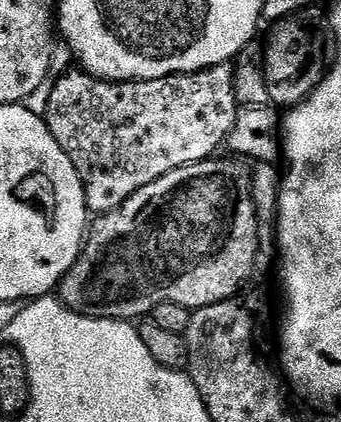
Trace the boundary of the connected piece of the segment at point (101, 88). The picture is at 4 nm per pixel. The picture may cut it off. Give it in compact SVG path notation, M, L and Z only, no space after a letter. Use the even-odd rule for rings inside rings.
M231 62L219 63L213 67L207 67L201 71L191 71L185 75L167 75L161 79L137 79L135 81L97 79L95 75L89 75L83 69L75 70L66 72L56 84L54 84L55 82L51 84L53 87L52 92L48 95L46 122L49 129L56 134L56 139L62 145L62 149L66 149L70 161L74 161L74 165L78 169L80 179L84 183L89 212L103 213L118 209L130 196L138 193L138 189L150 185L150 181L158 181L158 177L162 177L179 167L185 167L191 163L201 163L203 159L213 158L219 152L216 150L227 139L229 142L230 136L233 134L238 114L238 100L236 98L236 77Z

